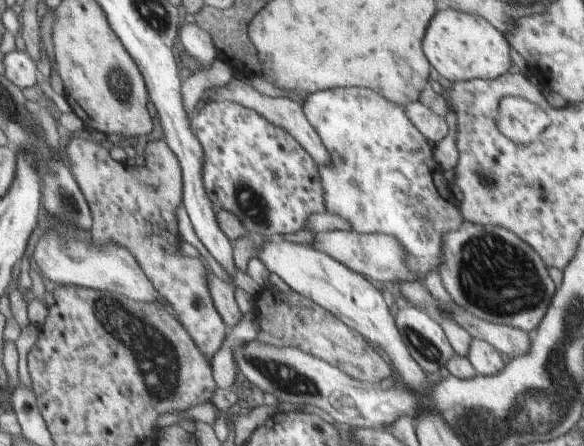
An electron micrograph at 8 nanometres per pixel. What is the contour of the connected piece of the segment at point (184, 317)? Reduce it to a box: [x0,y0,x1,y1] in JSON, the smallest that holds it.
[67,135,229,358]

